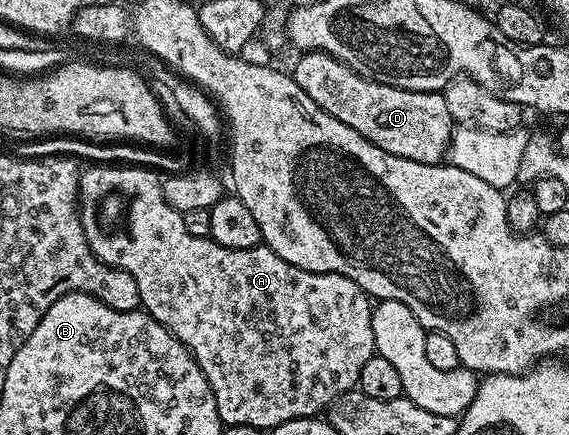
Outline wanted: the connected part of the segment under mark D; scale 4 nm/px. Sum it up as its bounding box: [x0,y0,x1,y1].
[292,50,456,164]

